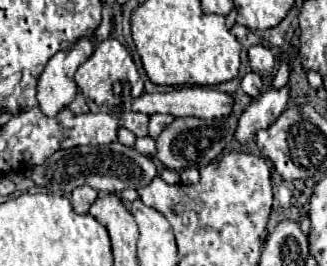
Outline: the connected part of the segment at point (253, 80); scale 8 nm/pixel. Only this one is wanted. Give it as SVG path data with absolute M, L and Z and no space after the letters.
M247 73L243 79L241 79L241 89L249 95L249 97L257 97L263 89L263 83L261 83L261 77L257 73Z

